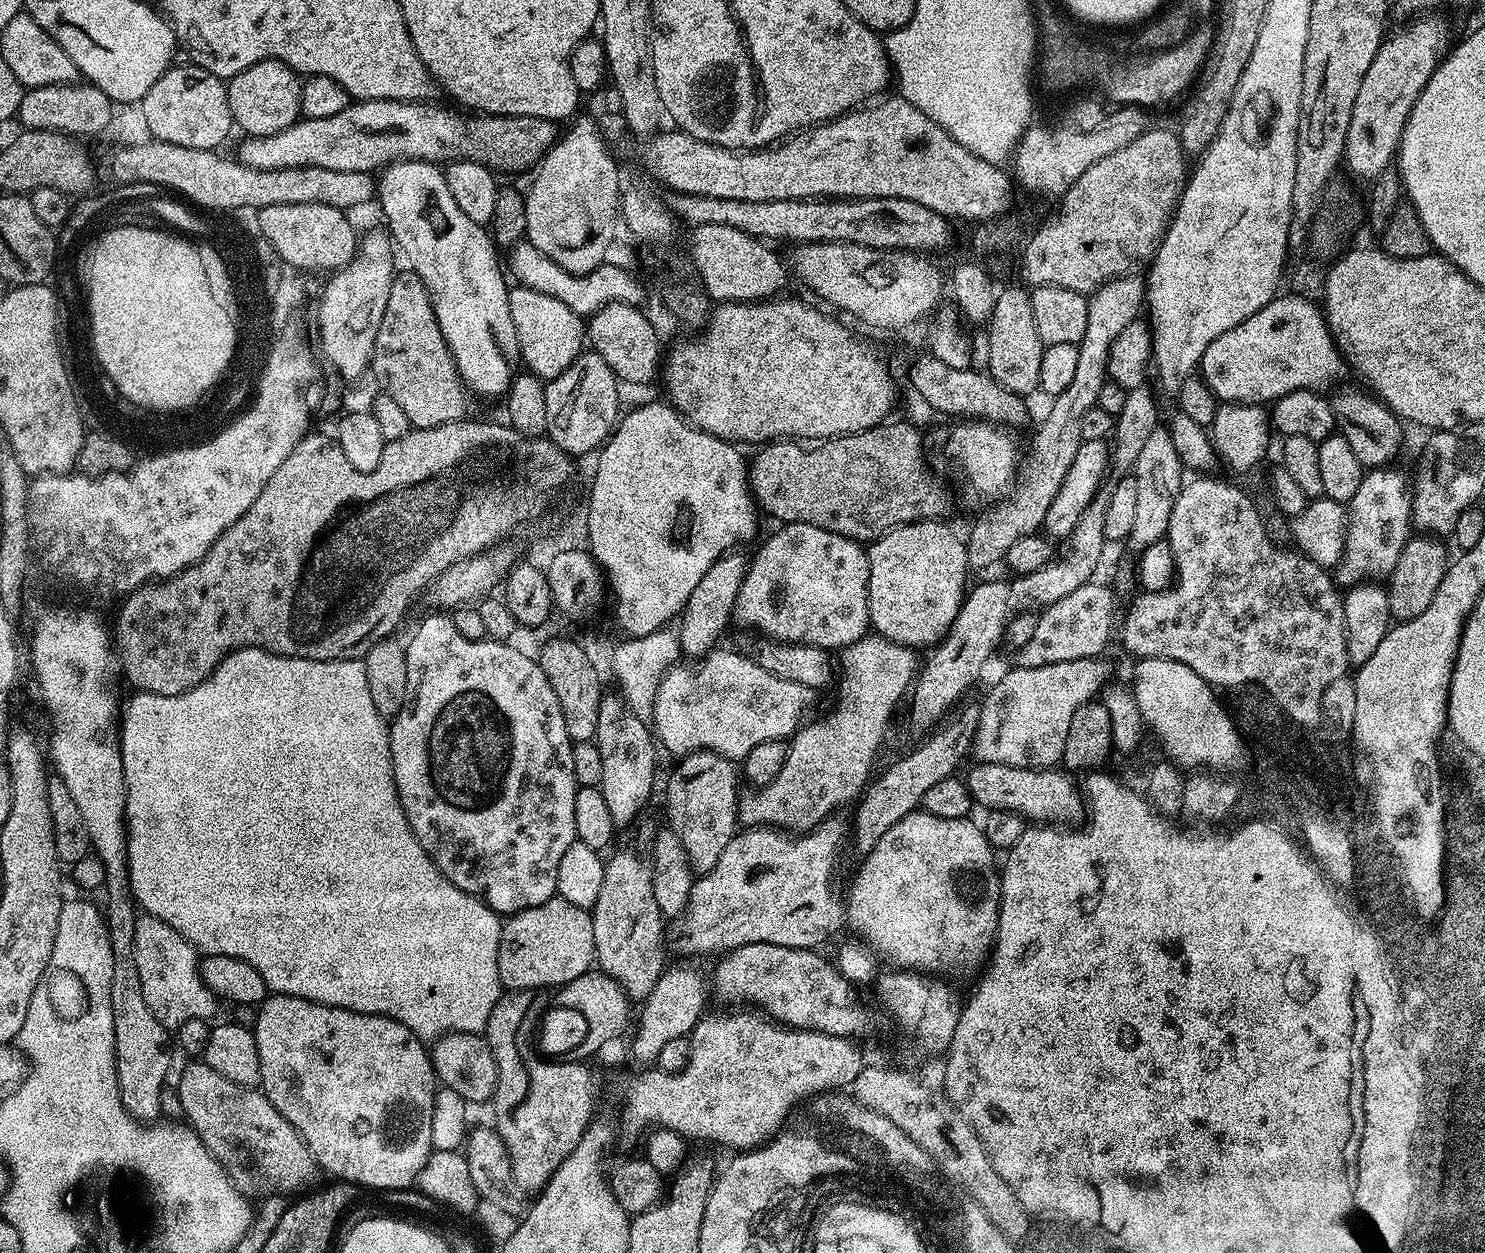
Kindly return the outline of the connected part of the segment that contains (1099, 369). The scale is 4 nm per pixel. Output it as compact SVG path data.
M1125 274L1114 280L1107 280L1101 284L1095 292L1088 296L1088 317L1086 318L1086 334L1077 344L1079 350L1077 369L1073 375L1073 381L1062 390L1058 396L1051 399L1051 404L1038 432L1035 434L1030 452L1025 455L1017 471L1016 483L1011 487L1006 497L998 500L995 505L989 507L972 526L968 536L965 537L967 550L967 562L971 571L984 570L992 567L996 562L1003 561L1006 550L1010 548L1020 537L1035 535L1043 527L1046 511L1054 502L1054 497L1061 489L1062 481L1066 478L1066 471L1070 468L1074 457L1078 452L1078 446L1083 444L1081 438L1081 420L1086 410L1096 406L1098 393L1107 383L1107 369L1110 346L1113 340L1126 330L1126 326L1141 315L1146 304L1146 284L1136 274Z

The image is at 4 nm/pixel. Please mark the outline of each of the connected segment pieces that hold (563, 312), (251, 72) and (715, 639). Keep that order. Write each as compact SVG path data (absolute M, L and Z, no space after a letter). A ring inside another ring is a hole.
M509 287L510 318L514 318L516 327L516 346L523 367L539 380L550 381L558 378L570 362L580 357L586 344L586 324L570 306L550 298L550 294L538 294L538 290Z
M263 60L227 81L232 123L248 136L269 136L286 130L301 119L301 77L280 60Z
M733 550L716 559L710 566L710 570L702 574L698 586L694 586L690 598L684 604L683 612L678 617L680 650L685 657L706 656L721 643L720 635L723 634L724 627L730 624L732 606L742 586L742 578L746 569L748 569L746 556L743 556L740 550Z

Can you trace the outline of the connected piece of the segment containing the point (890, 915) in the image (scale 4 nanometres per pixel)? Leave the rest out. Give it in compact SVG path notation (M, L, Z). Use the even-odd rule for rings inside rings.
M923 810L912 811L902 819L891 824L876 840L874 847L863 857L860 869L852 880L852 885L846 892L846 924L857 932L859 939L867 943L877 957L889 960L889 965L900 970L919 970L925 974L944 974L947 968L956 968L959 964L979 965L985 959L990 945L996 935L996 923L1000 920L1000 878L998 875L998 860L994 857L994 849L984 837L984 829L972 818L940 818Z

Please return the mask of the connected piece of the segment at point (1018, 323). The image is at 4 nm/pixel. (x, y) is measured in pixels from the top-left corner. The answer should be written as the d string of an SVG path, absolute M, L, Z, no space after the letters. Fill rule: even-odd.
M1001 287L995 293L992 314L986 321L986 335L990 342L987 375L994 377L1006 390L1021 394L1035 393L1039 389L1038 369L1042 366L1046 347L1038 338L1038 326L1034 326L1032 293L1024 288Z

